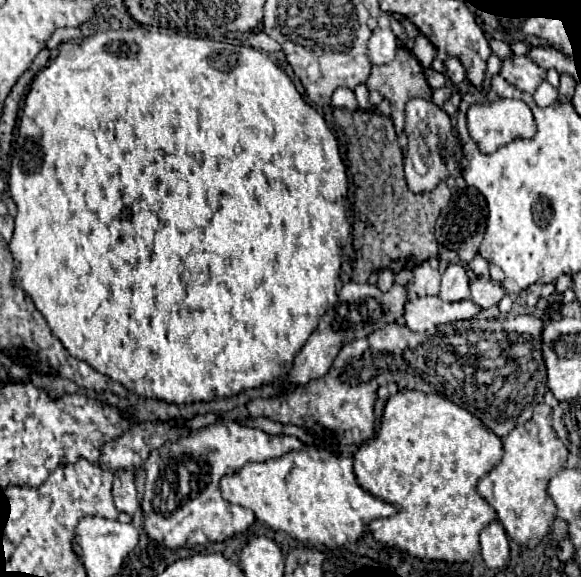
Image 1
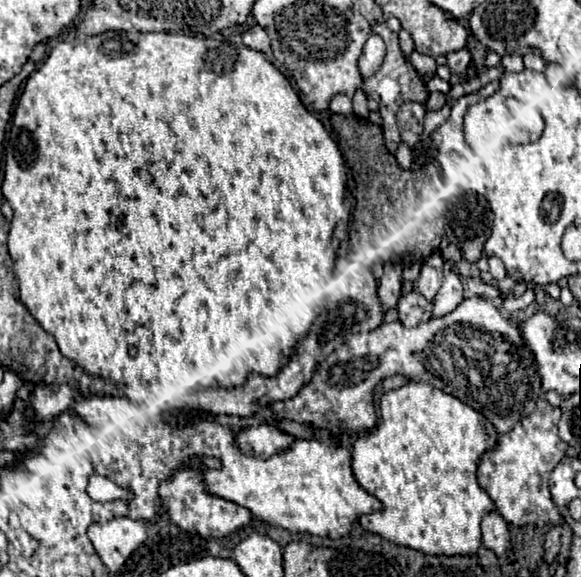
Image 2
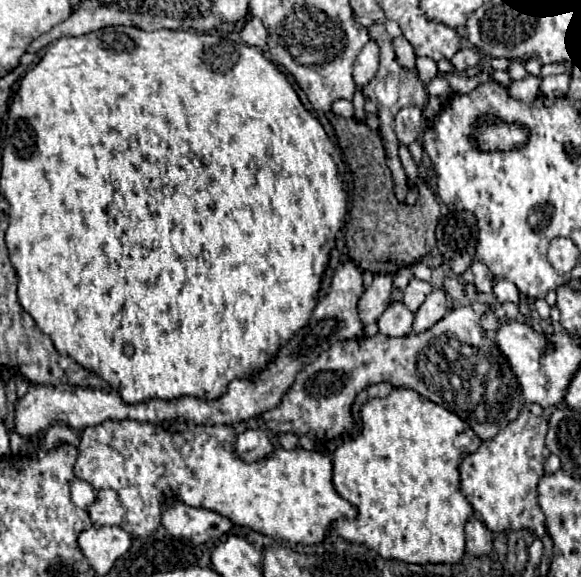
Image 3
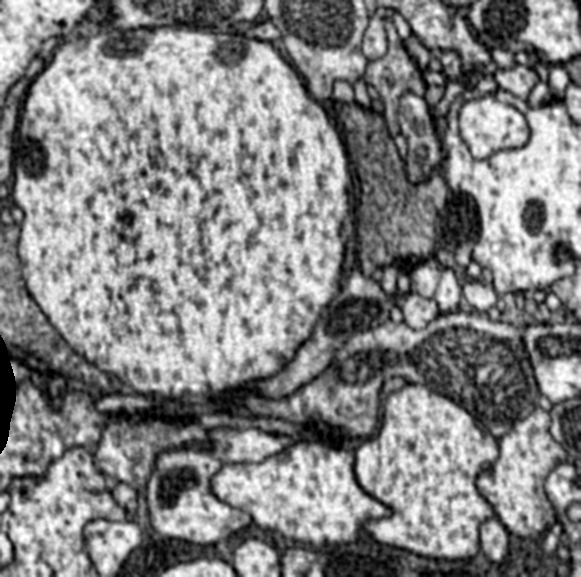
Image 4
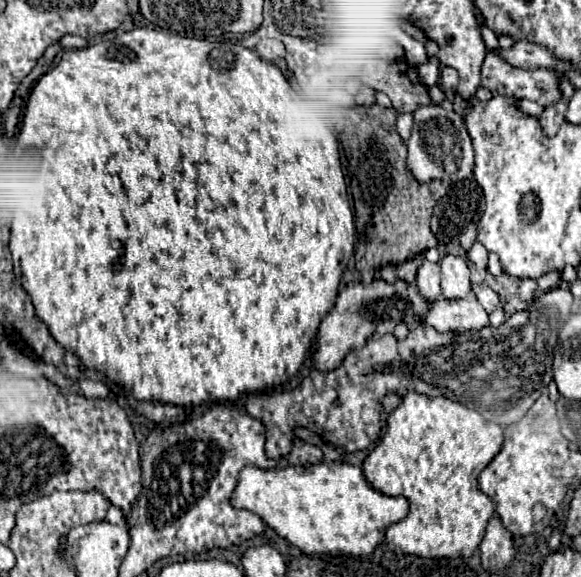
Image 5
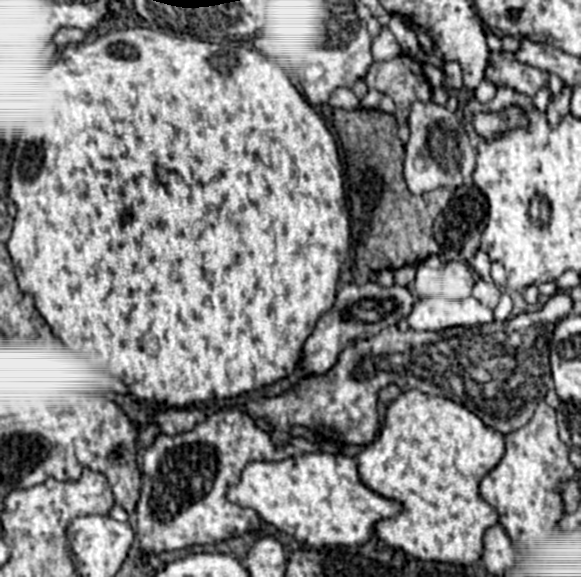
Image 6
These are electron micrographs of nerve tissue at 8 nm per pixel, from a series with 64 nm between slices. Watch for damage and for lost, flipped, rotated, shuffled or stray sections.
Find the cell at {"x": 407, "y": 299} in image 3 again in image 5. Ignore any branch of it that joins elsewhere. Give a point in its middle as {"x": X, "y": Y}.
{"x": 428, "y": 276}

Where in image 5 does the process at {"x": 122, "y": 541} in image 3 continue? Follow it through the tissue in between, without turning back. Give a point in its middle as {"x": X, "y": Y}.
{"x": 99, "y": 550}

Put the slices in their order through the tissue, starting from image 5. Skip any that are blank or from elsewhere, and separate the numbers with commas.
5, 6, 1, 4, 2, 3

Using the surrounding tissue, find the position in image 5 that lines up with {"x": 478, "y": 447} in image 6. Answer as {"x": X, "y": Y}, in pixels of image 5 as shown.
{"x": 476, "y": 442}

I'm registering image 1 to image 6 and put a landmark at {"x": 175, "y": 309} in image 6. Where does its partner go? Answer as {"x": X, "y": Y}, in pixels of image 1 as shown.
{"x": 175, "y": 309}

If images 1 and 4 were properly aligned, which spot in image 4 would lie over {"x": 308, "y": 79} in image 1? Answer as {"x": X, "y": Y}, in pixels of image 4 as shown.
{"x": 309, "y": 71}

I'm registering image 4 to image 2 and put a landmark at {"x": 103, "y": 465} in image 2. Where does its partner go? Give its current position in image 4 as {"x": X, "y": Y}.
{"x": 101, "y": 467}

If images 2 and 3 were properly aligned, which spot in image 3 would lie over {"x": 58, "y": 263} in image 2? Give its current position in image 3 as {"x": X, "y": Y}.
{"x": 54, "y": 260}

